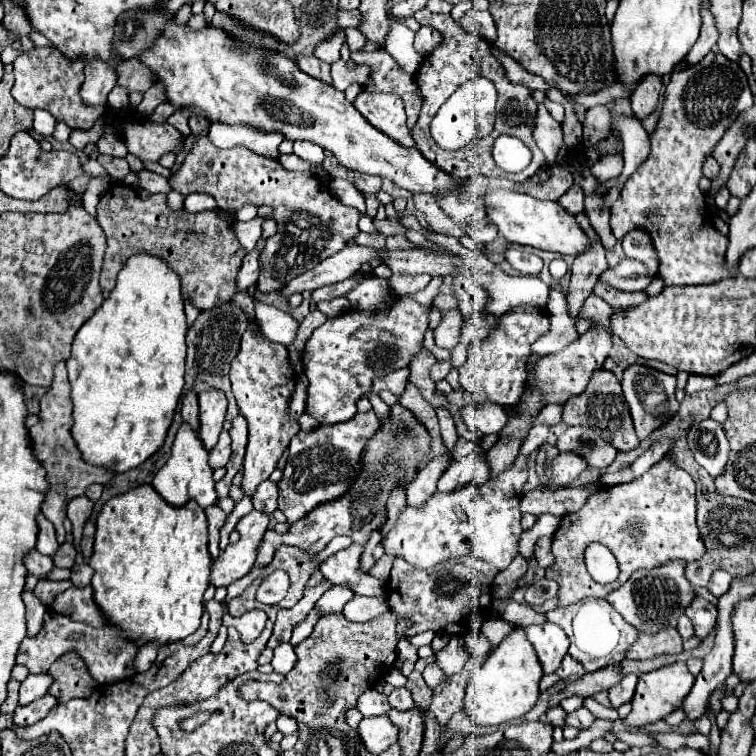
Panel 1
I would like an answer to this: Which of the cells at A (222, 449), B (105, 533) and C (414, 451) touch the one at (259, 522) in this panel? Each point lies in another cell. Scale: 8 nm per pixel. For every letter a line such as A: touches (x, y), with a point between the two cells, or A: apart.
A: apart
B: touches (210, 572)
C: touches (259, 546)

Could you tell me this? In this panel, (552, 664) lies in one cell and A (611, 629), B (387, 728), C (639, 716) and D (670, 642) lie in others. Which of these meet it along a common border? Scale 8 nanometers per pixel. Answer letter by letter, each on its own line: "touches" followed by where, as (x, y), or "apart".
A: touches (563, 630)
B: apart
C: apart
D: apart

